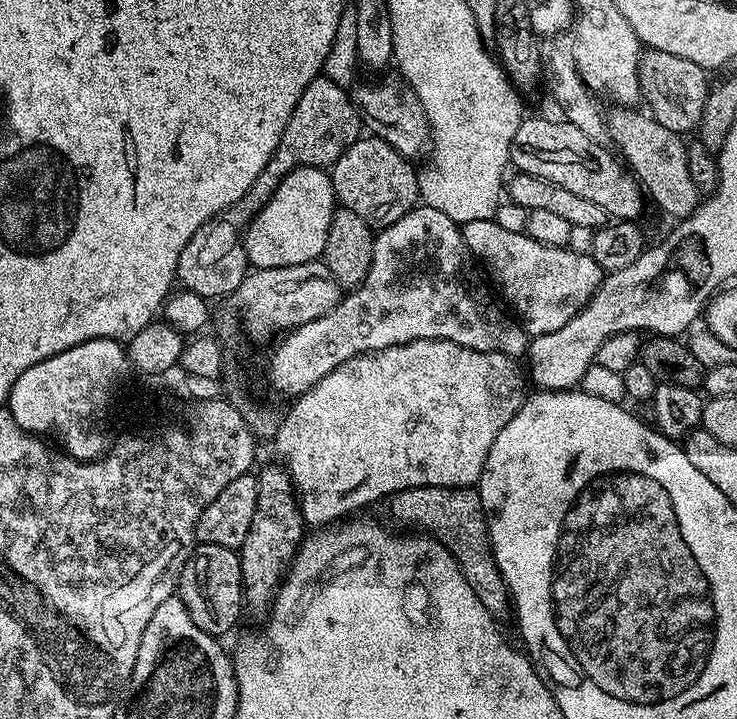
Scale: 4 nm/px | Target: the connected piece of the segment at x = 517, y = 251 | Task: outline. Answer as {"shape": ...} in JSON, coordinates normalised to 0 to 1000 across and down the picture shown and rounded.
{"shape":[[[672,303],[632,309],[624,324],[642,357],[659,378],[662,371],[661,382],[665,389],[668,382],[666,394],[678,399],[677,410],[684,410],[695,421],[693,433],[710,451],[718,469],[763,459],[763,453],[768,453],[779,437],[798,424],[814,396],[817,376],[802,353],[777,350],[772,344],[741,342],[720,334],[715,321],[699,323],[676,314]]]}

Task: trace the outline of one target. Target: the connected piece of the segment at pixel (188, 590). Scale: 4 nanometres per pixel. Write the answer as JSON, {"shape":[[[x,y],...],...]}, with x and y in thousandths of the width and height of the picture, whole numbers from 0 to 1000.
{"shape":[[[267,755],[244,796],[242,828],[270,873],[290,886],[304,887],[324,865],[326,846],[328,851],[331,840],[331,805],[324,766],[307,759]]]}

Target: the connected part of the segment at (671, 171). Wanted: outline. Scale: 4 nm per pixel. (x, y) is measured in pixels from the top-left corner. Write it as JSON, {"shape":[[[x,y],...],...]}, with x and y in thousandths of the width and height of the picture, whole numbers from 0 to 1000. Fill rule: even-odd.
{"shape":[[[836,147],[832,152],[822,161],[825,195],[834,203],[858,243],[867,250],[883,282],[886,278],[906,300],[934,302],[948,287],[953,270],[936,248],[936,231],[931,231],[934,200],[929,191],[915,181],[904,181],[904,175],[885,166],[883,160],[872,154],[862,156],[862,149]]]}

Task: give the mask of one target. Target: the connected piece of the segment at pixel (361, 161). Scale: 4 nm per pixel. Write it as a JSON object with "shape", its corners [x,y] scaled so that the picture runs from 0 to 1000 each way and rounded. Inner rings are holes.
{"shape":[[[499,186],[480,196],[448,235],[460,288],[480,292],[480,298],[486,298],[486,303],[491,303],[491,309],[507,320],[540,309],[540,303],[566,288],[570,278],[571,252],[564,250],[559,228],[555,218],[540,214],[535,203],[507,188]]]}

